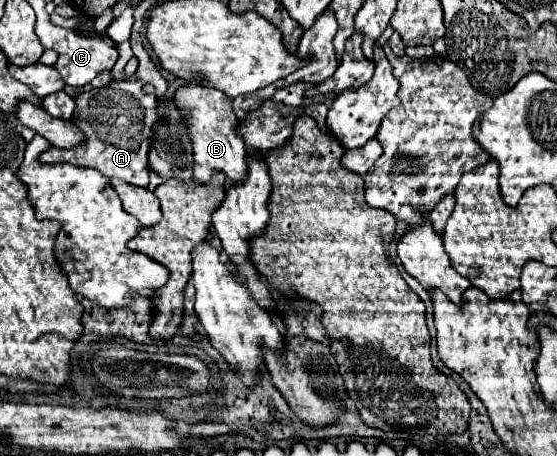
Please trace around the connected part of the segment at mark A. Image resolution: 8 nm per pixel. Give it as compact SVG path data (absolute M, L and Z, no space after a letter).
M120 81L100 89L84 91L76 97L72 121L86 133L86 143L74 149L50 147L42 153L44 163L70 163L100 171L108 179L120 179L136 187L148 187L150 169L146 165L146 149L150 149L150 133L158 123L156 95L144 91L144 81Z

